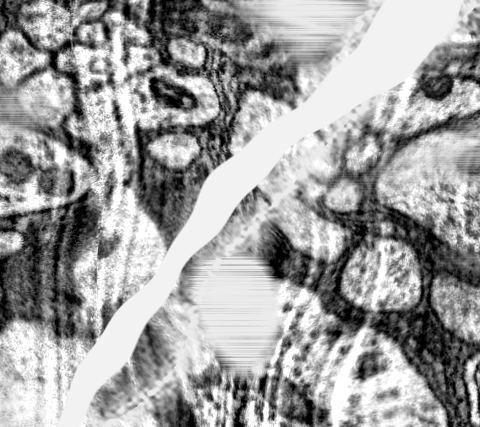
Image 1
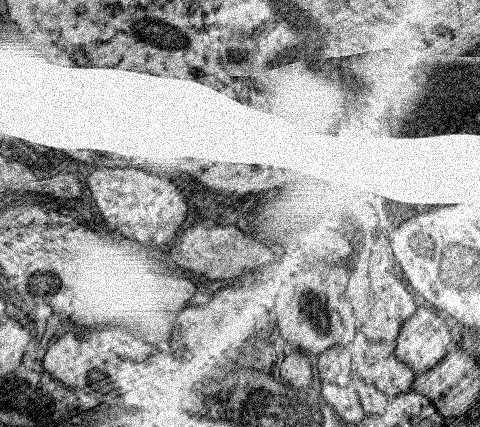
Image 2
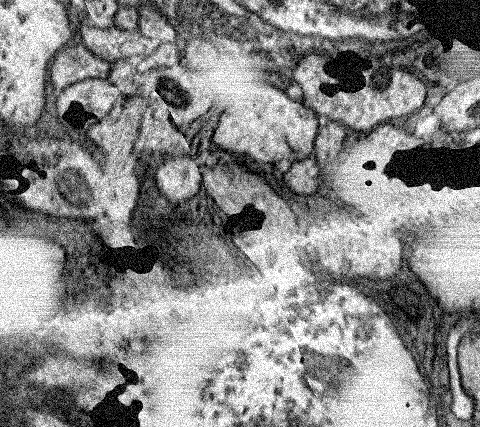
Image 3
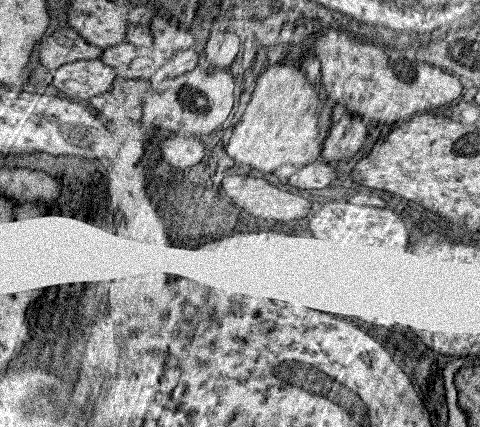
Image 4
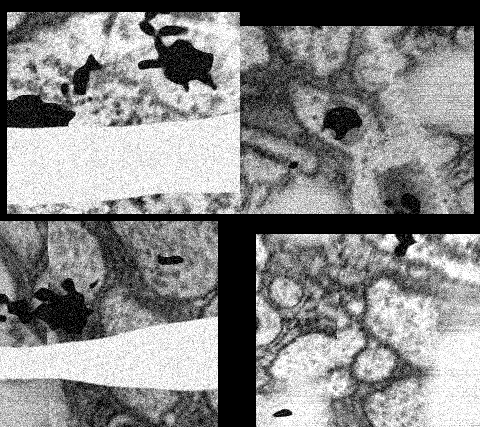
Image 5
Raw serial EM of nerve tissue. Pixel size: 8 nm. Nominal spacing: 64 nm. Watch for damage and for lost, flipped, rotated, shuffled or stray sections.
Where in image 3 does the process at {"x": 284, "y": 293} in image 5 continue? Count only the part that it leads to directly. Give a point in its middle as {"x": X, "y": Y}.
{"x": 202, "y": 55}

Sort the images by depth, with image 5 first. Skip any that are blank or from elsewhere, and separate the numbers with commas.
5, 3, 4, 1, 2

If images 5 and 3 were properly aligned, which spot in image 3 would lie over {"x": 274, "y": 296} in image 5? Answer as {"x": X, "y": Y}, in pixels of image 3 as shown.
{"x": 193, "y": 62}

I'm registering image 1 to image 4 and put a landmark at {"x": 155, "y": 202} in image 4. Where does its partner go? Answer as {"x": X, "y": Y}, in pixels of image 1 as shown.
{"x": 154, "y": 214}

